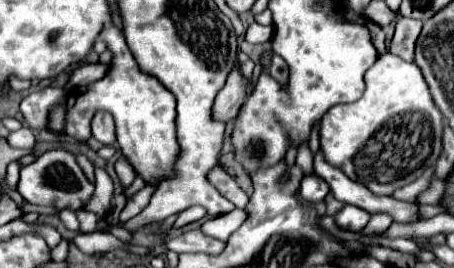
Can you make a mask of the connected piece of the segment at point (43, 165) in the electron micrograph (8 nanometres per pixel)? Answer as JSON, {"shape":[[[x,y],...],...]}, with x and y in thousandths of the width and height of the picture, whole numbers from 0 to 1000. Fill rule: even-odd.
{"shape":[[[115,556],[115,563],[101,563],[93,586],[84,586],[75,608],[53,616],[44,631],[44,675],[40,675],[35,713],[53,735],[53,750],[62,750],[70,765],[119,765],[123,780],[154,772],[167,795],[167,810],[176,825],[176,854],[185,869],[211,862],[216,802],[181,780],[181,765],[198,743],[198,728],[207,713],[207,690],[185,660],[185,646],[172,623],[163,578],[154,578],[150,563]]]}

